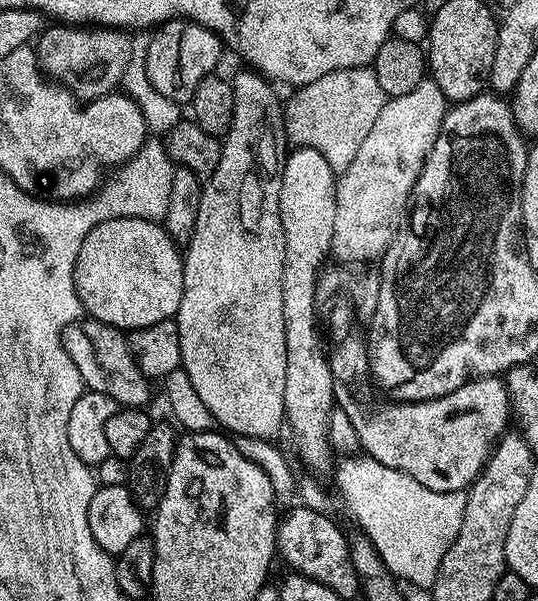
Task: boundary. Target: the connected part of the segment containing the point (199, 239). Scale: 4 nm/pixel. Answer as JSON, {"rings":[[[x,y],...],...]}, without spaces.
{"rings":[[[250,69],[242,70],[230,80],[235,104],[232,123],[221,139],[223,156],[221,161],[217,161],[217,169],[213,177],[204,182],[201,209],[197,209],[197,229],[193,229],[193,237],[185,244],[183,292],[179,312],[176,313],[174,321],[179,327],[181,337],[181,357],[183,358],[181,369],[189,377],[189,381],[193,381],[193,389],[197,389],[197,397],[201,397],[205,409],[209,409],[212,420],[224,432],[232,436],[241,435],[241,438],[246,440],[261,439],[274,442],[278,440],[280,430],[284,430],[287,418],[285,413],[285,313],[281,313],[281,269],[285,265],[285,233],[281,229],[281,213],[279,212],[279,194],[284,164],[281,155],[279,159],[279,138],[282,140],[285,135],[285,107],[281,99],[279,103],[278,97],[275,96],[274,89],[276,88],[268,80]]]}

